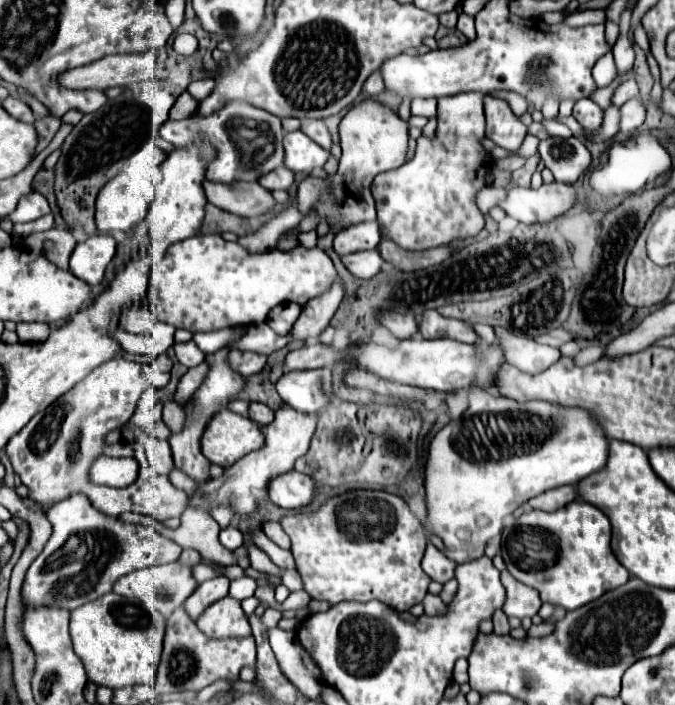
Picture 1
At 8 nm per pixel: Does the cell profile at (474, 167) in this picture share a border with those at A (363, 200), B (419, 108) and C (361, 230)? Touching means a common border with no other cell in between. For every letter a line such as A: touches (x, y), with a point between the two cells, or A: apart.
A: touches (371, 185)
B: touches (436, 108)
C: touches (381, 227)

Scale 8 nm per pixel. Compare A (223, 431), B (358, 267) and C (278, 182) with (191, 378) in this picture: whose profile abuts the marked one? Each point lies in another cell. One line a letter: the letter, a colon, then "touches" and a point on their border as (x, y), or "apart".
A: apart
B: apart
C: apart

